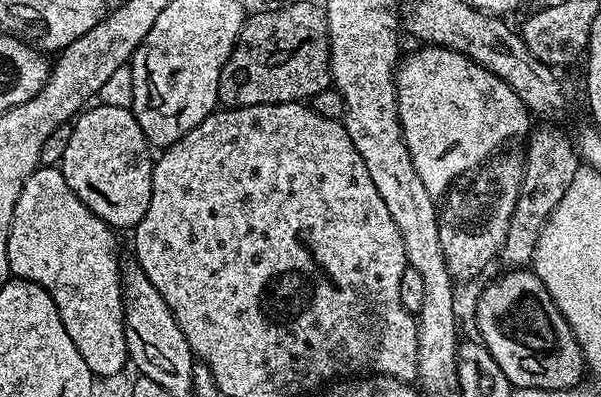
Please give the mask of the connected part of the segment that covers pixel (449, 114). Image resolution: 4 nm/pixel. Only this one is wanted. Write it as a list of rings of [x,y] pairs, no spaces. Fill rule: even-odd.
[[[418,48],[421,48],[418,52],[411,53],[409,57],[406,55],[400,61],[395,73],[397,105],[405,145],[411,154],[411,162],[415,162],[415,174],[419,174],[423,186],[427,186],[427,194],[441,198],[458,181],[468,177],[494,154],[512,145],[509,144],[512,140],[517,140],[520,136],[528,137],[531,132],[531,113],[519,98],[519,94],[515,94],[515,90],[511,90],[511,86],[507,86],[503,78],[491,74],[491,70],[479,66],[471,58],[450,48]]]

